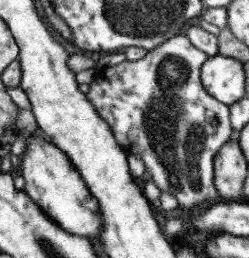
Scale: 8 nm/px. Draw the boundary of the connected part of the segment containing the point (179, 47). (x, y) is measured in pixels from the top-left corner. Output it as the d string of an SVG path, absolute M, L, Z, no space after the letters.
M177 35L138 60L125 60L117 66L97 72L86 94L98 116L112 129L114 139L127 157L137 156L142 160L146 178L151 179L161 192L169 192L176 197L178 210L182 214L162 224L166 236L178 234L195 209L200 211L221 200L214 184L213 164L218 151L231 140L233 126L229 119L229 106L208 94L202 85L201 68L207 58L202 50L191 44L186 35Z

